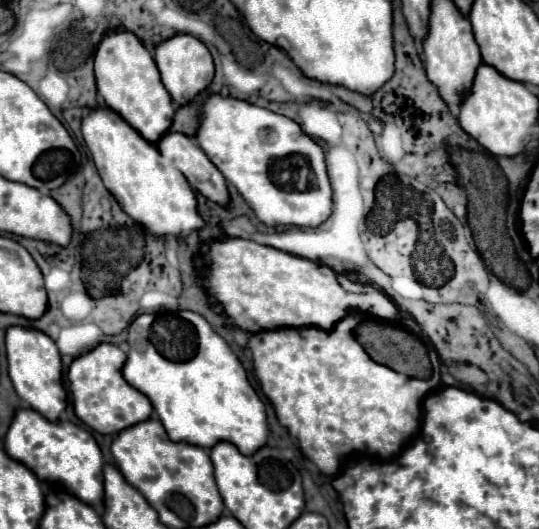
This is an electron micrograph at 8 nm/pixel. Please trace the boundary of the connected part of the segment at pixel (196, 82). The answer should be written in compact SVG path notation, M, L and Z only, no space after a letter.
M174 35L172 39L156 47L154 61L162 75L162 83L168 89L176 105L188 105L198 93L202 93L214 79L214 61L208 47L192 35Z

